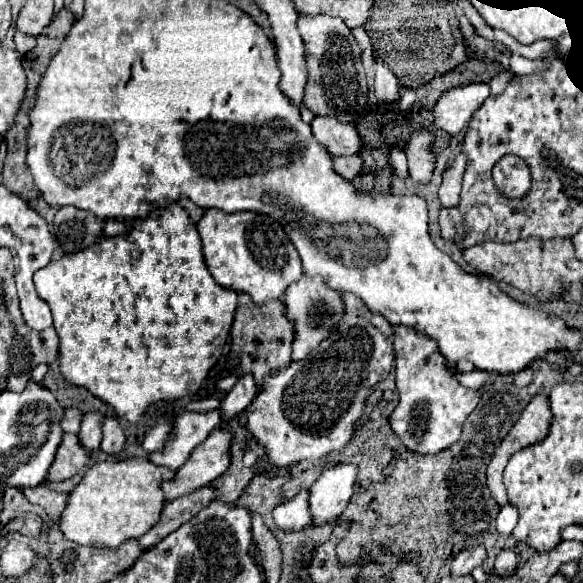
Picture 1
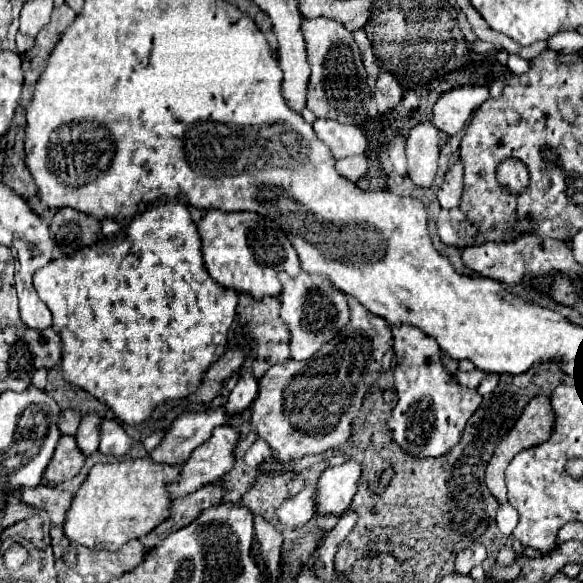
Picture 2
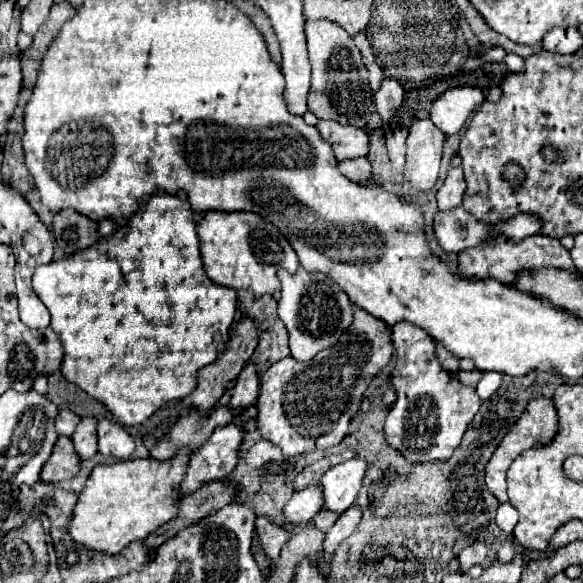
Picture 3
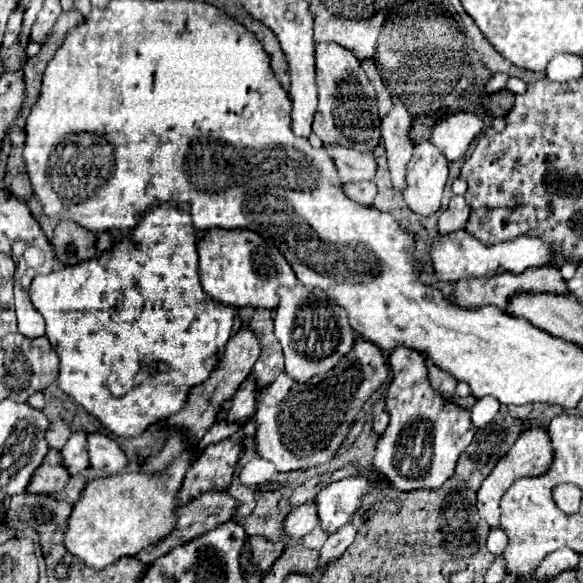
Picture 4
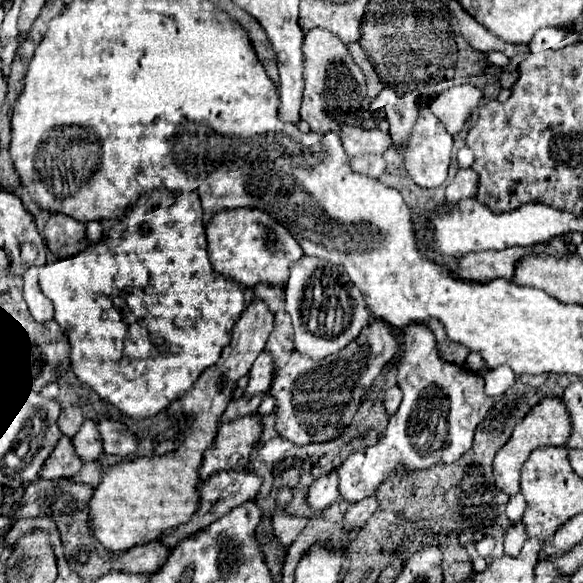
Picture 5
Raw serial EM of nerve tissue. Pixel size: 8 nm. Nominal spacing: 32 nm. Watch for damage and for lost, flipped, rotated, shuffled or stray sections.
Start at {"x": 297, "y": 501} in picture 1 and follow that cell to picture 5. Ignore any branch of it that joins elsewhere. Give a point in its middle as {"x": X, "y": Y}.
{"x": 324, "y": 493}

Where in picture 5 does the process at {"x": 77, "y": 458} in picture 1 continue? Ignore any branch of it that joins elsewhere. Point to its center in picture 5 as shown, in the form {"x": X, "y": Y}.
{"x": 64, "y": 463}

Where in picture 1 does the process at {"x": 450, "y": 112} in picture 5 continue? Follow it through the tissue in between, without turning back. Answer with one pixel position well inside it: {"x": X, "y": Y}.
{"x": 453, "y": 113}

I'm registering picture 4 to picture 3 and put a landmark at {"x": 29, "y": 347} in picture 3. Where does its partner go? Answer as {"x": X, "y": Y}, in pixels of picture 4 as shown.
{"x": 25, "y": 357}

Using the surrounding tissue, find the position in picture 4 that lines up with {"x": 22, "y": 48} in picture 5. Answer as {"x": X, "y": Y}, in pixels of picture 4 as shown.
{"x": 37, "y": 54}

